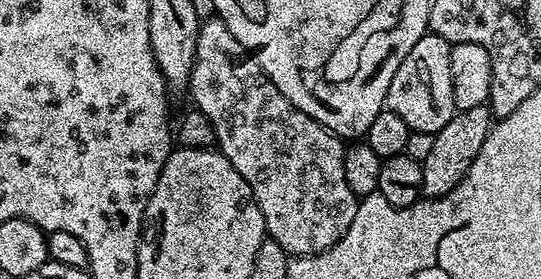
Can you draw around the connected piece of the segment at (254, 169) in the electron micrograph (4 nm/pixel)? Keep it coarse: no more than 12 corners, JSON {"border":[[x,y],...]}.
{"border":[[217,17],[189,92],[288,256],[353,225],[344,144]]}

